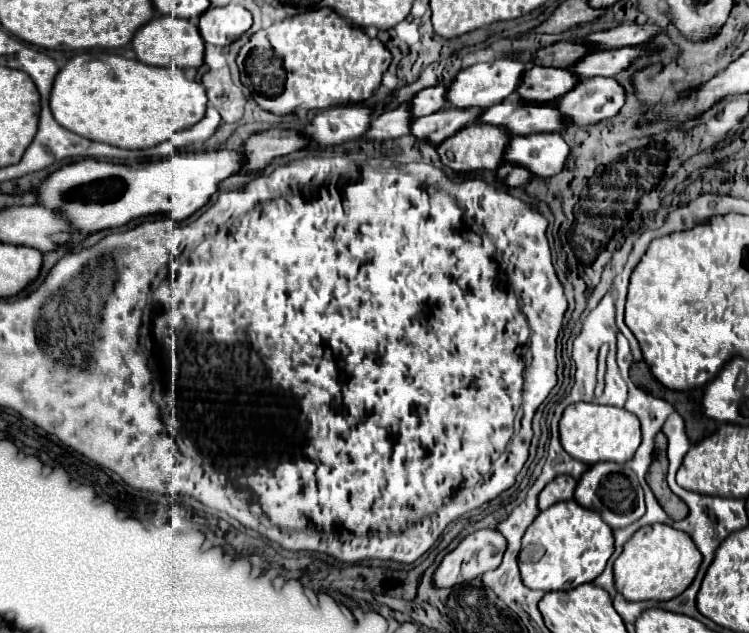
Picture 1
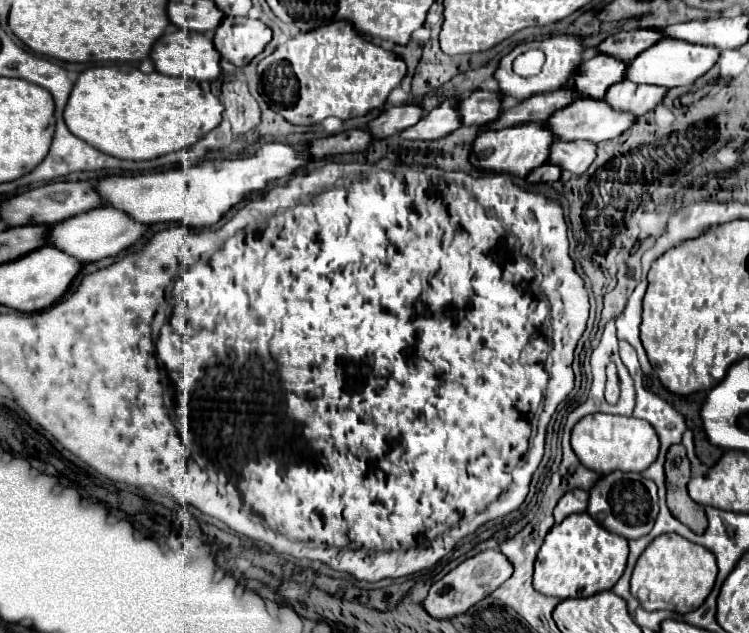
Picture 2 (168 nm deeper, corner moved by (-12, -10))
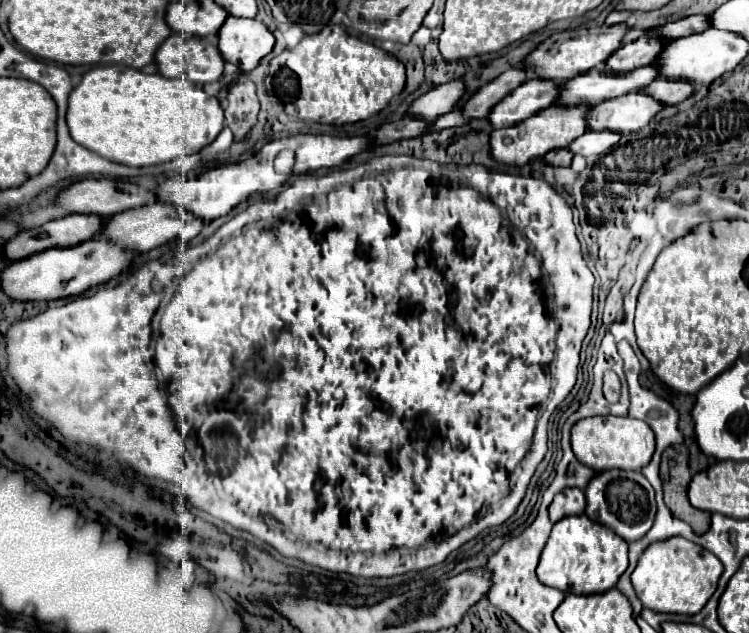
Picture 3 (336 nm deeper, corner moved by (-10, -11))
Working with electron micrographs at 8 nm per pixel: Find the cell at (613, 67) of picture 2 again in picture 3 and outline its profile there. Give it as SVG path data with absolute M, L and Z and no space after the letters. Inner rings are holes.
M642 35L634 43L628 43L628 45L620 47L618 51L614 51L608 57L604 69L610 75L630 73L638 67L652 63L656 59L656 55L660 53L660 47L664 47L664 41L656 39L654 35Z

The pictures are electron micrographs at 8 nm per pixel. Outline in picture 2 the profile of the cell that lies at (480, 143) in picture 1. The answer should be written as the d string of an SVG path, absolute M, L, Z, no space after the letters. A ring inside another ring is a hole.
M526 122L506 130L486 130L474 140L474 154L480 154L480 168L490 172L502 172L518 178L526 178L534 168L542 166L550 156L550 146L558 138L548 130L544 122Z

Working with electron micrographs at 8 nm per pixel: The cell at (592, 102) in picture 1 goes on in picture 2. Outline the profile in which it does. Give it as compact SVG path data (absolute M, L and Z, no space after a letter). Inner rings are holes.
M624 80L624 82L610 86L604 100L610 102L614 110L628 110L636 116L642 116L654 110L666 98L666 92L668 92L666 86L634 84L630 80Z

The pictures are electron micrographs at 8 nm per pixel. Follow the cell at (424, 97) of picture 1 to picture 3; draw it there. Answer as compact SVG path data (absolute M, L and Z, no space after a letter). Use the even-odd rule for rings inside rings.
M528 79L520 87L516 87L510 95L506 95L496 107L490 109L488 121L492 129L504 129L512 127L544 107L552 105L552 99L556 99L556 83L552 81L540 81L540 79Z

